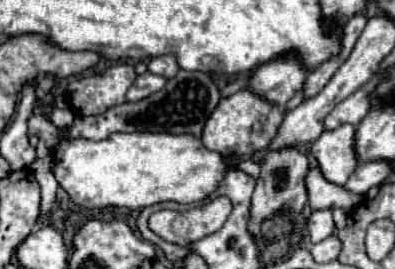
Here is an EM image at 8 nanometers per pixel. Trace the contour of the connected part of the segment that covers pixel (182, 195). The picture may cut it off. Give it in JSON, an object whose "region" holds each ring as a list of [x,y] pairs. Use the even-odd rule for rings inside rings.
{"region":[[[119,132],[111,134],[105,140],[61,140],[53,148],[57,166],[55,166],[55,178],[57,182],[67,190],[71,200],[79,206],[85,208],[105,208],[105,206],[125,206],[131,210],[145,208],[157,202],[179,202],[179,204],[189,204],[189,202],[199,202],[205,200],[211,192],[217,190],[225,174],[229,172],[229,162],[219,152],[211,152],[203,146],[201,138],[193,134],[169,134],[169,132]]]}

